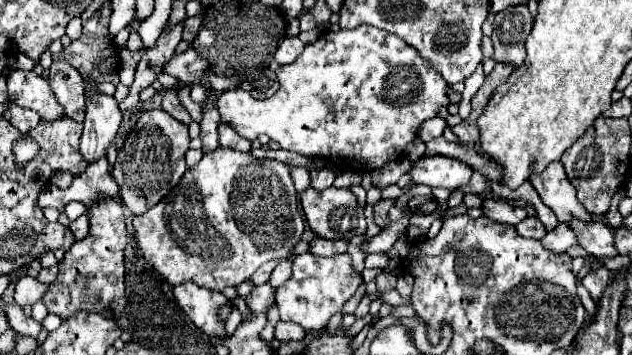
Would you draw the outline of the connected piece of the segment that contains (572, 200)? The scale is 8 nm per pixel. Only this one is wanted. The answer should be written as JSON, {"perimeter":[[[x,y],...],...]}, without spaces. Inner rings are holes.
{"perimeter":[[[561,162],[549,164],[547,170],[543,170],[541,174],[533,174],[533,178],[529,178],[529,180],[531,180],[533,188],[539,192],[541,200],[555,212],[559,222],[569,224],[569,220],[573,216],[583,222],[591,220],[587,210],[577,200],[575,188],[567,180]]]}

